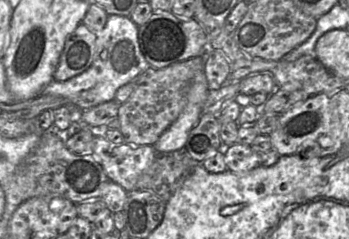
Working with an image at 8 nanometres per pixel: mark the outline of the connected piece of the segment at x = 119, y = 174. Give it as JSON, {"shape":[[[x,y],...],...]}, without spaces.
{"shape":[[[98,131],[94,140],[93,154],[109,180],[127,192],[136,190],[138,179],[158,155],[151,145],[114,144]]]}

